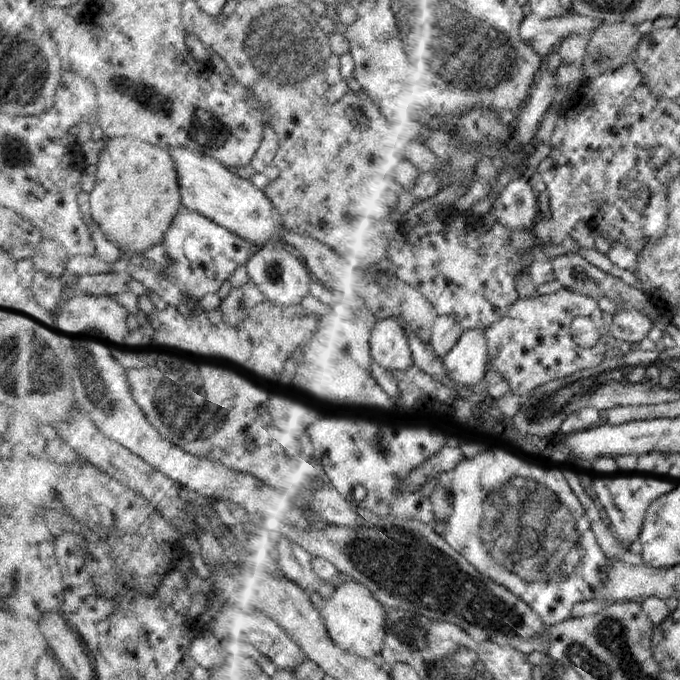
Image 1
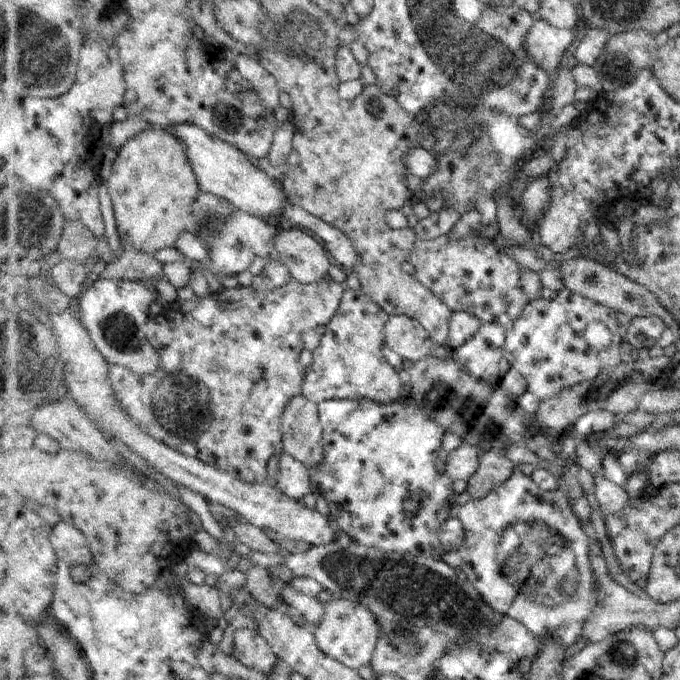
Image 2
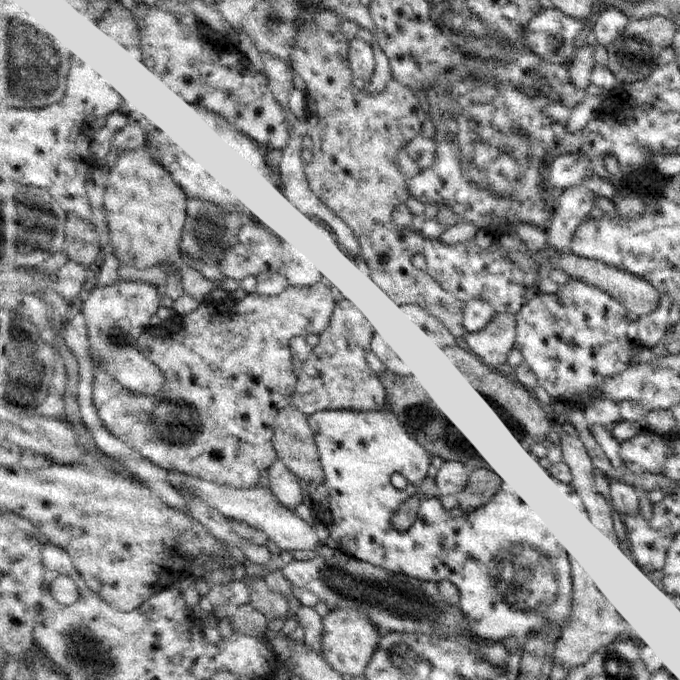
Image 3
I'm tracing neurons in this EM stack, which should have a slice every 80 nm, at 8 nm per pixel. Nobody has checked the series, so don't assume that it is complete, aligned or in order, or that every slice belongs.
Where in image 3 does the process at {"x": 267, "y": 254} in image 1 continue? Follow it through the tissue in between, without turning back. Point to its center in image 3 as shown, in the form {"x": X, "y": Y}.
{"x": 304, "y": 270}

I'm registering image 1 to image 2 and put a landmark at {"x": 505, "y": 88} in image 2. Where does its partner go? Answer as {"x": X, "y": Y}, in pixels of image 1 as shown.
{"x": 494, "y": 78}

